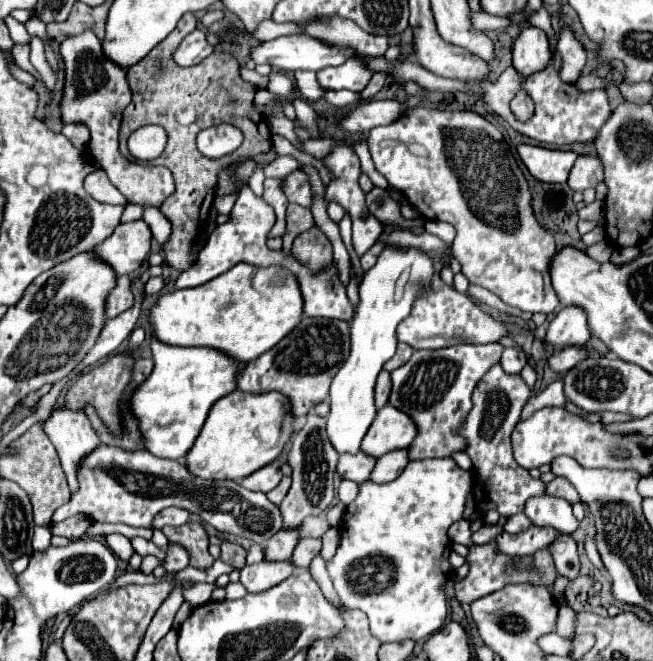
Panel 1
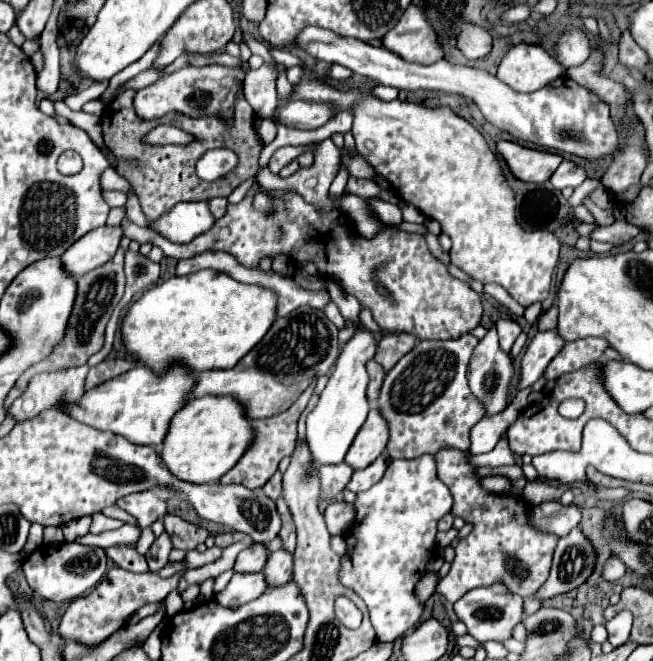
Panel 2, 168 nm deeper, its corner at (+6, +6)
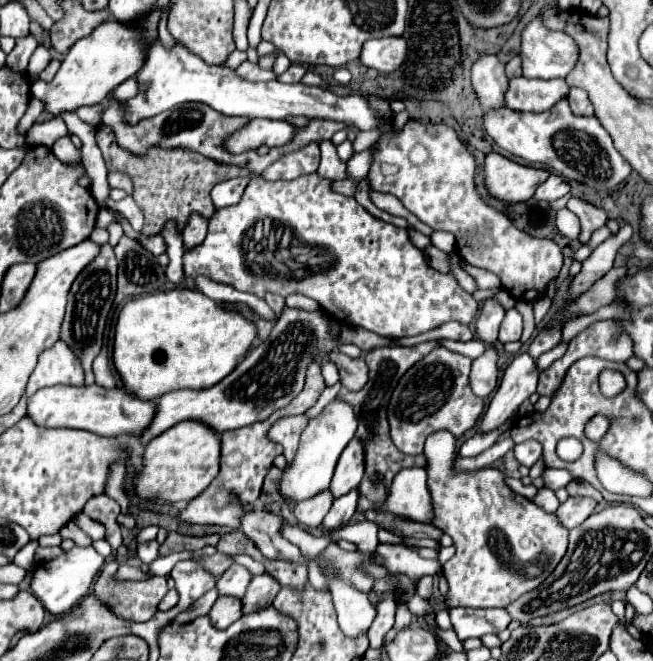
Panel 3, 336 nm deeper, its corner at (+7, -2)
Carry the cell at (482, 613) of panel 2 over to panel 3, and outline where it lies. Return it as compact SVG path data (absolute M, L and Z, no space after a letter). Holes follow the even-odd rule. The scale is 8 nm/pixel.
M452 607L450 621L460 641L468 637L482 637L486 633L500 633L510 623L508 613L504 609L472 609L472 607Z

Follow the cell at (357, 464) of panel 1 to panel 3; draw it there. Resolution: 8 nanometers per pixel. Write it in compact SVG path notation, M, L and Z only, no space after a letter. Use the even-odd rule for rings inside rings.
M322 491L320 495L304 501L304 503L298 503L294 507L294 517L306 525L306 527L320 527L324 515L328 513L330 505L332 505L332 493L330 491Z

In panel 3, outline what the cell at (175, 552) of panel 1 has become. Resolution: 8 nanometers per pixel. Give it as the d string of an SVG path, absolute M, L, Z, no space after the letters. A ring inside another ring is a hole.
M152 539L152 541L146 541L146 543L140 543L138 545L138 557L144 561L144 563L152 563L156 557L158 557L158 541Z

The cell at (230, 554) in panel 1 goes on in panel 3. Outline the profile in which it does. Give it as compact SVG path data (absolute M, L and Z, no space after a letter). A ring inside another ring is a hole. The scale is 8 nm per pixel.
M232 531L232 533L224 533L218 541L218 551L220 553L228 553L228 555L250 555L256 561L266 561L266 557L260 553L260 549L252 543L252 539L248 539L242 531Z

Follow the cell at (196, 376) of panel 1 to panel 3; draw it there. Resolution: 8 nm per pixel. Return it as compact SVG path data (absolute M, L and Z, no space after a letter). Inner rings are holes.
M54 385L44 387L26 399L26 415L42 427L68 427L68 429L84 429L104 437L116 437L120 433L134 433L148 425L152 419L152 403L140 403L140 399L132 399L124 395L122 387L104 389L100 385L82 385L82 387L68 387L68 385Z

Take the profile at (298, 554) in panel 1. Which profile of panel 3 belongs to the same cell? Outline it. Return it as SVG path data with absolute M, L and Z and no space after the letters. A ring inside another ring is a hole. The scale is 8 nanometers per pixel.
M258 575L252 577L246 595L242 597L242 613L252 613L264 607L272 605L272 599L276 597L276 593L280 591L280 585L276 581L272 581L270 575Z

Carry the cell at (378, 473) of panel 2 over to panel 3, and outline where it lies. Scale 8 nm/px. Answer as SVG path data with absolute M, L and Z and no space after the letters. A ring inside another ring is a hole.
M352 489L350 493L342 495L340 499L334 499L328 515L322 521L322 527L326 531L334 531L334 529L344 527L352 519L352 515L354 515L356 503L358 503L358 489Z

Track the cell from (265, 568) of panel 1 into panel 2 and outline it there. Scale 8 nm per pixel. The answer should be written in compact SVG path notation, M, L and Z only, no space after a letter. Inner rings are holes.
M263 571L259 573L235 573L229 581L229 585L217 593L217 603L225 607L239 607L243 603L249 603L257 599L267 589L267 579Z

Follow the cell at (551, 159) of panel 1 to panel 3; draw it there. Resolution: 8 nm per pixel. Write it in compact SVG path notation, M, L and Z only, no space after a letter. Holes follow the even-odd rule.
M488 153L484 163L484 187L486 191L506 203L524 203L528 201L536 187L548 179L548 171L518 165L498 153Z

